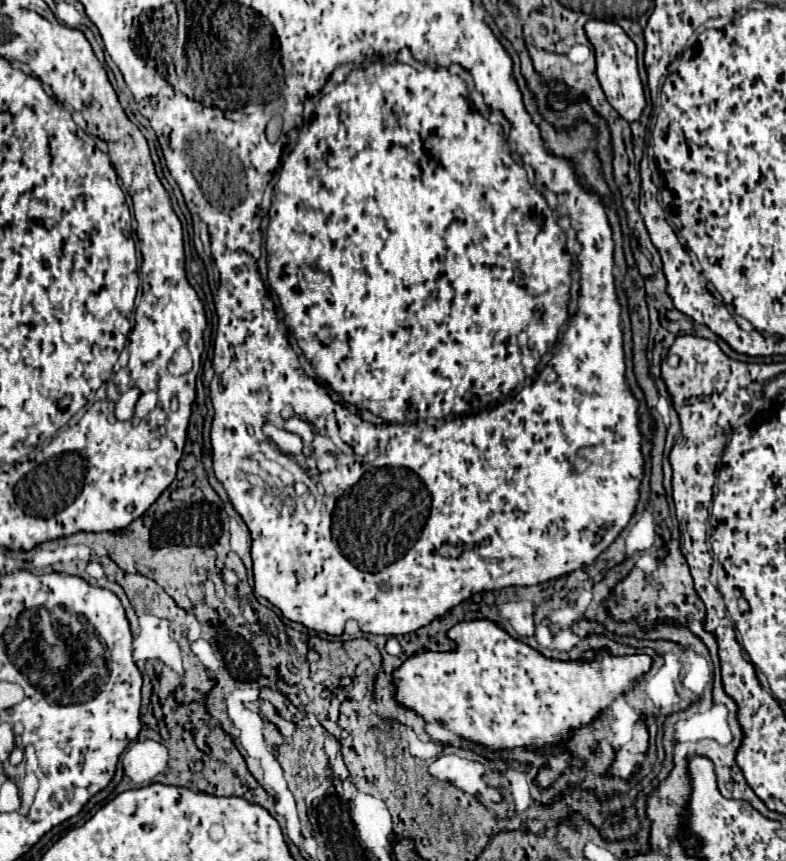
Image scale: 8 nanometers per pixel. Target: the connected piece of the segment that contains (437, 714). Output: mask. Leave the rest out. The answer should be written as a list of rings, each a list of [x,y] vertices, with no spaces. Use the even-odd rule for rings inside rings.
[[[489,620],[461,622],[449,630],[449,638],[457,642],[455,652],[423,652],[411,656],[401,668],[393,672],[397,682],[397,700],[413,708],[425,720],[441,722],[457,736],[481,742],[493,750],[507,748],[551,748],[553,756],[549,766],[543,768],[537,776],[541,788],[547,788],[571,762],[567,754],[555,750],[555,746],[569,736],[573,728],[579,728],[591,722],[603,708],[609,708],[617,694],[623,694],[635,678],[639,678],[645,670],[651,668],[651,658],[645,654],[637,656],[611,656],[601,650],[597,660],[591,664],[579,662],[557,662],[547,660],[531,646],[513,640],[505,630]]]

